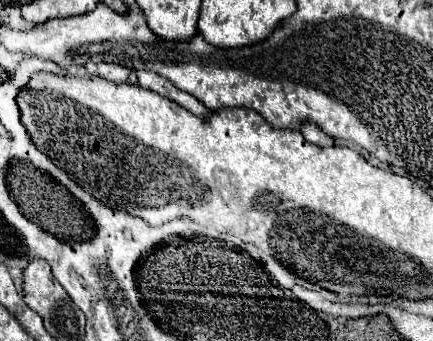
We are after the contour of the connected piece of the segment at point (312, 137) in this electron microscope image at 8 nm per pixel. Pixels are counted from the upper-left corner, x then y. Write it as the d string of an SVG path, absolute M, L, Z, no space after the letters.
M302 122L302 124L300 124L300 132L302 132L302 136L304 136L308 142L312 142L312 144L320 144L320 146L332 146L332 144L334 144L334 140L332 140L322 128L318 128L318 126L312 124L312 122Z

